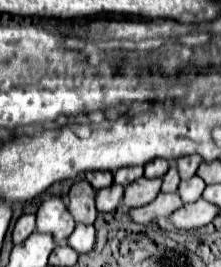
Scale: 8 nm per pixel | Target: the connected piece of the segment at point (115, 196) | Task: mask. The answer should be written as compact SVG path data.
M111 185L109 189L97 191L97 211L115 211L123 199L123 187Z

